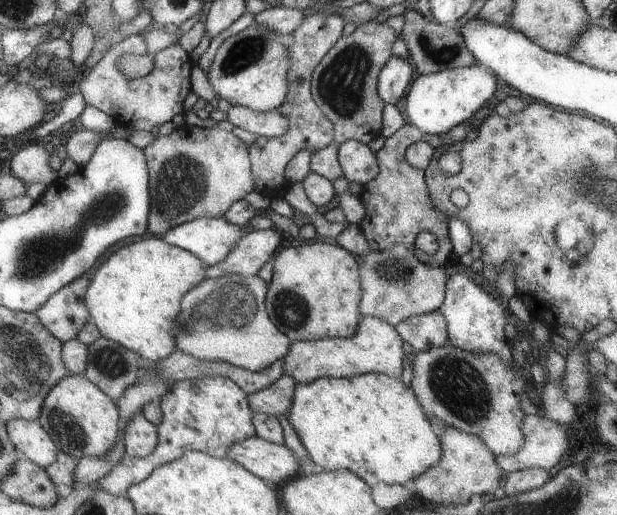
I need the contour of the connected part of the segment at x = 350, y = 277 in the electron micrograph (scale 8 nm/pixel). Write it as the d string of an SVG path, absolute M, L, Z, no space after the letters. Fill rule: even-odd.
M288 243L284 245L284 249L278 251L278 255L274 255L272 259L272 279L270 279L270 291L266 291L266 313L270 315L270 321L274 321L274 325L286 333L286 337L290 337L290 341L320 341L320 339L348 339L352 335L358 333L358 323L360 323L360 285L358 285L358 265L356 259L342 247L338 245L328 245L328 243L304 243L298 247L290 247Z

